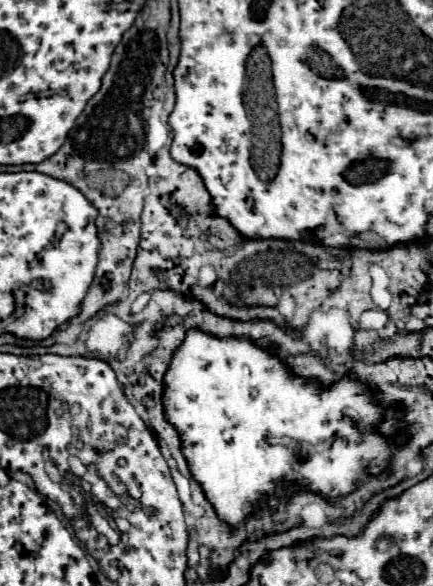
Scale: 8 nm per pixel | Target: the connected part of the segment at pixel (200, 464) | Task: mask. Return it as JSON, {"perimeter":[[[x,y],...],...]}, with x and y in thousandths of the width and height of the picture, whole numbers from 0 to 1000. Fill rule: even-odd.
{"perimeter":[[[439,563],[383,635],[383,679],[374,683],[388,720],[420,741],[420,771],[434,782],[443,812],[471,833],[503,884],[531,898],[568,887],[591,857],[637,863],[642,857],[628,843],[656,816],[771,850],[813,840],[836,805],[878,809],[905,771],[905,758],[859,737],[859,727],[887,710],[887,696],[859,683],[836,652],[799,642],[767,662],[739,666],[730,652],[674,645],[665,625],[564,577],[508,580],[462,563]],[[684,782],[697,788],[693,802],[674,799]]]}

